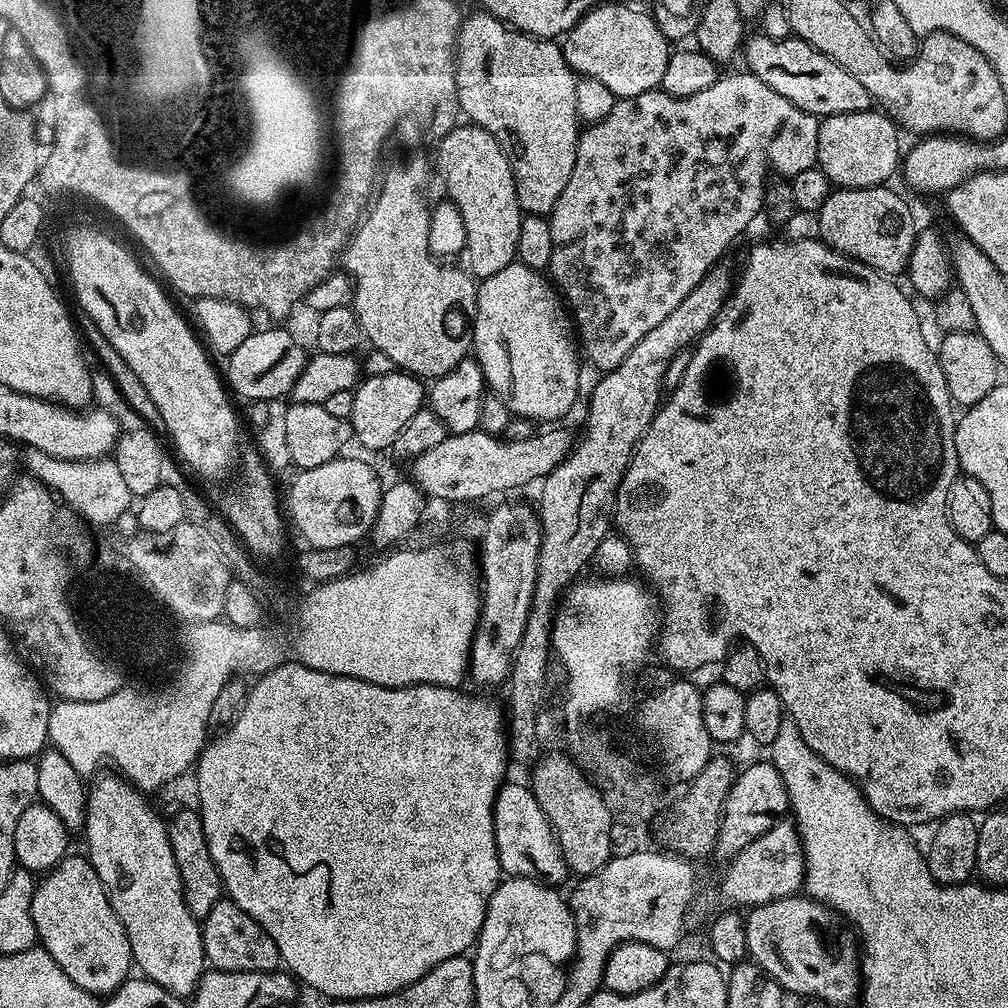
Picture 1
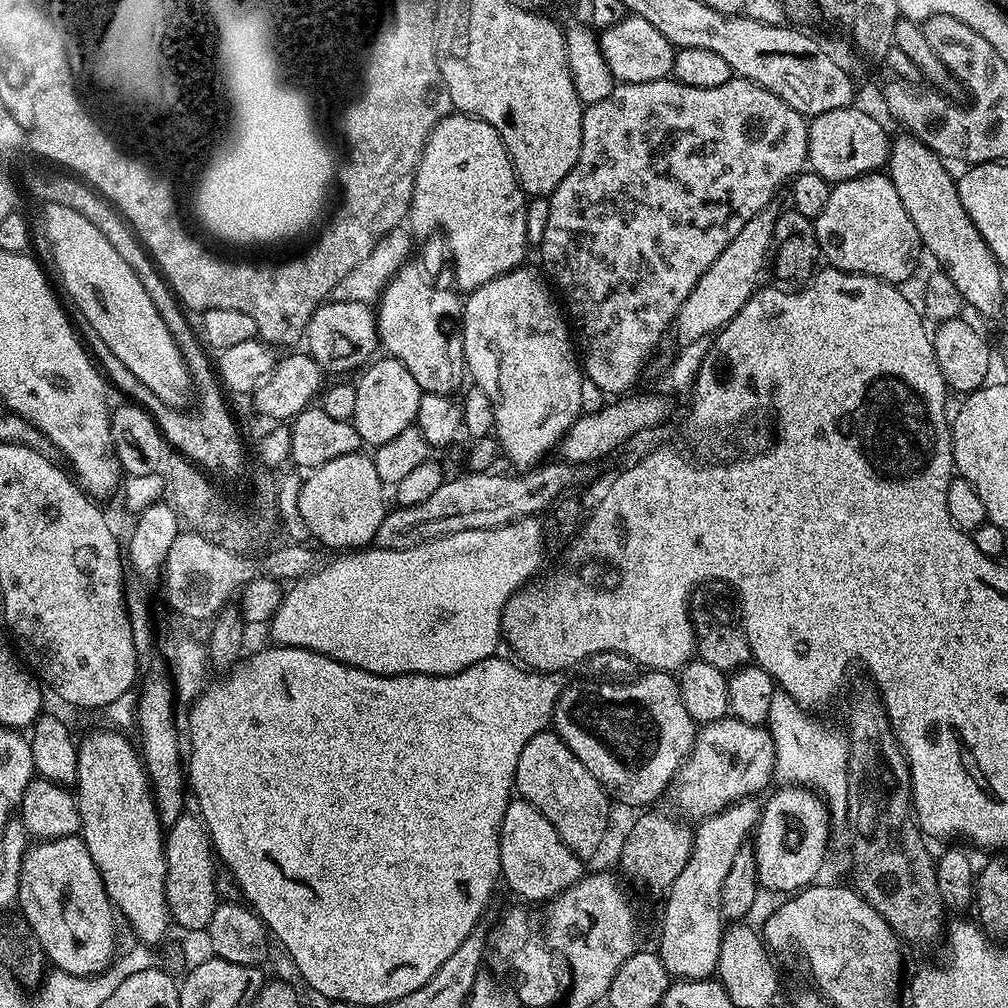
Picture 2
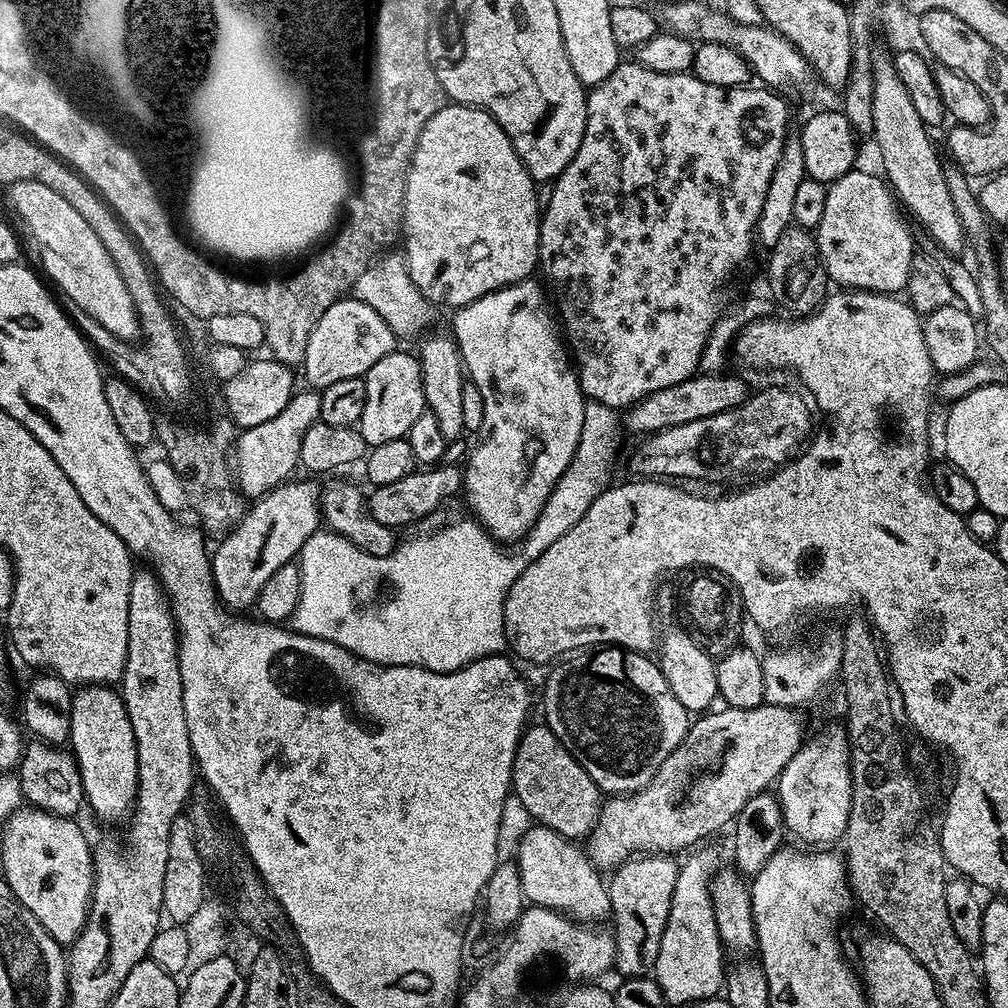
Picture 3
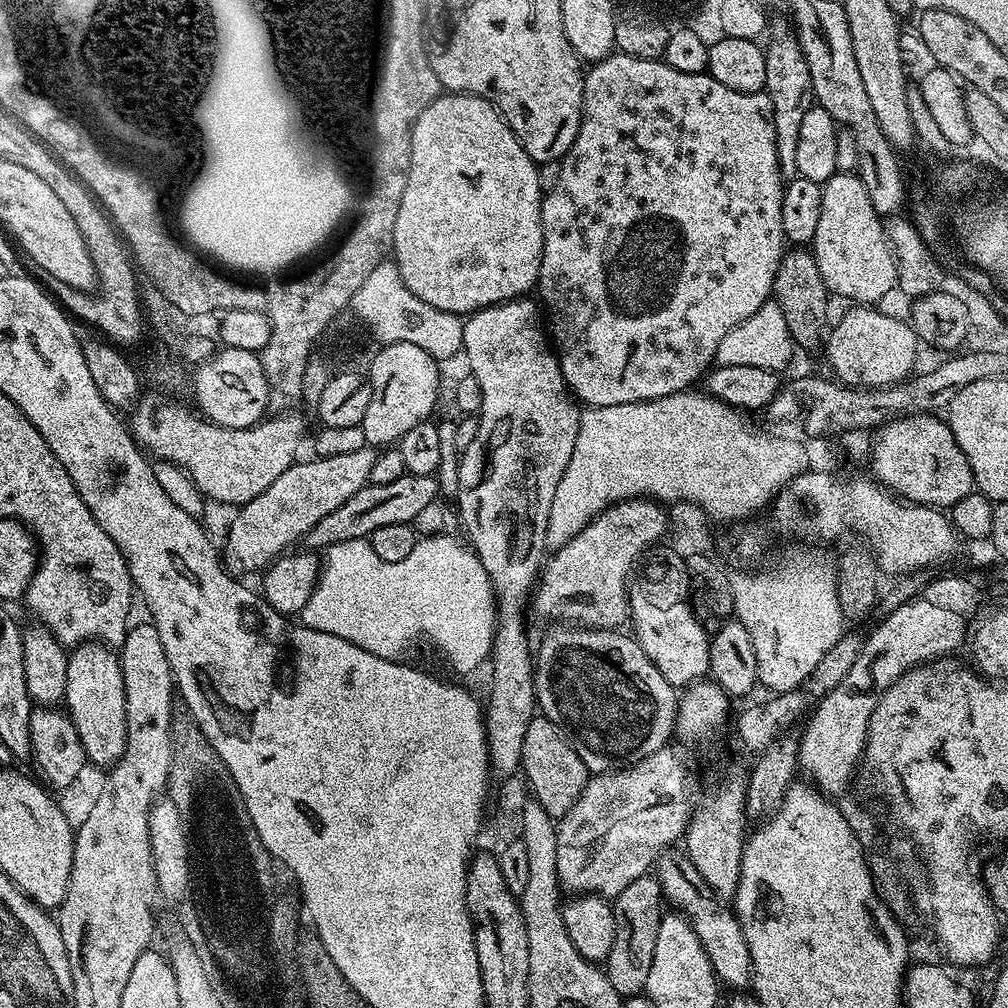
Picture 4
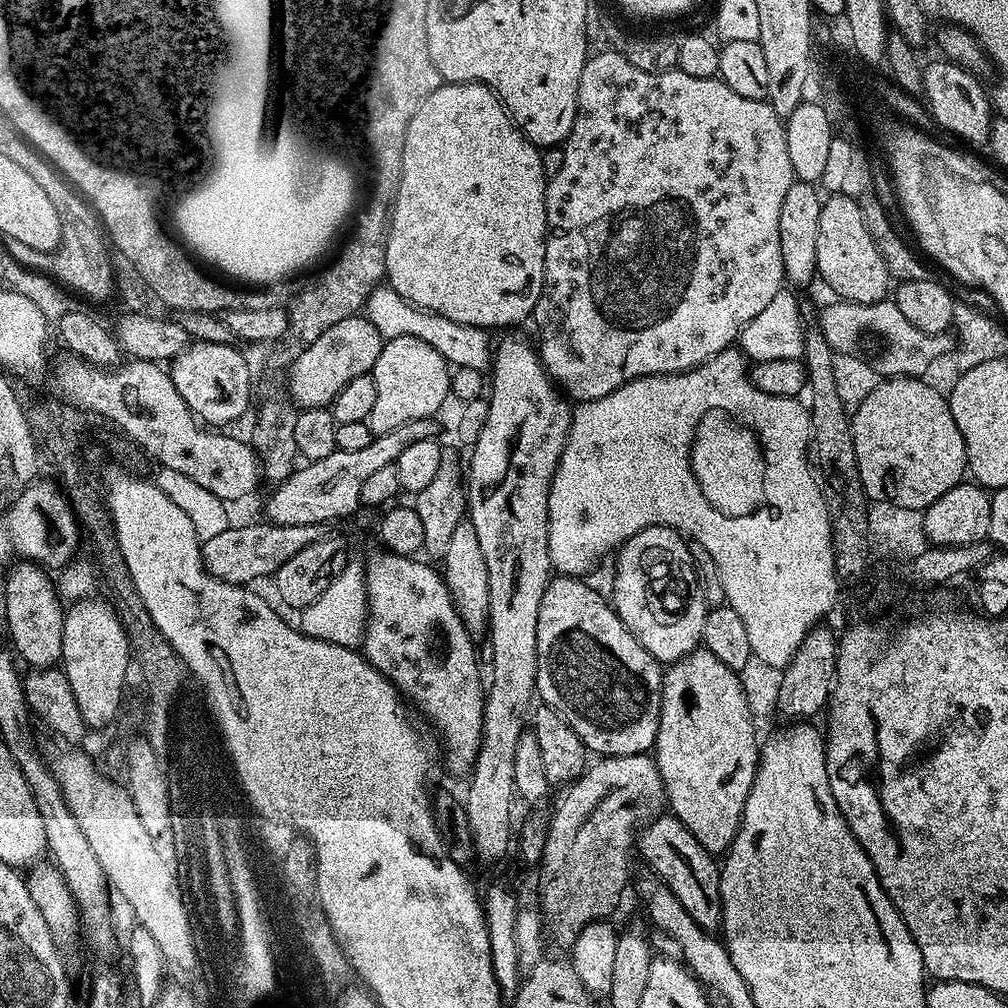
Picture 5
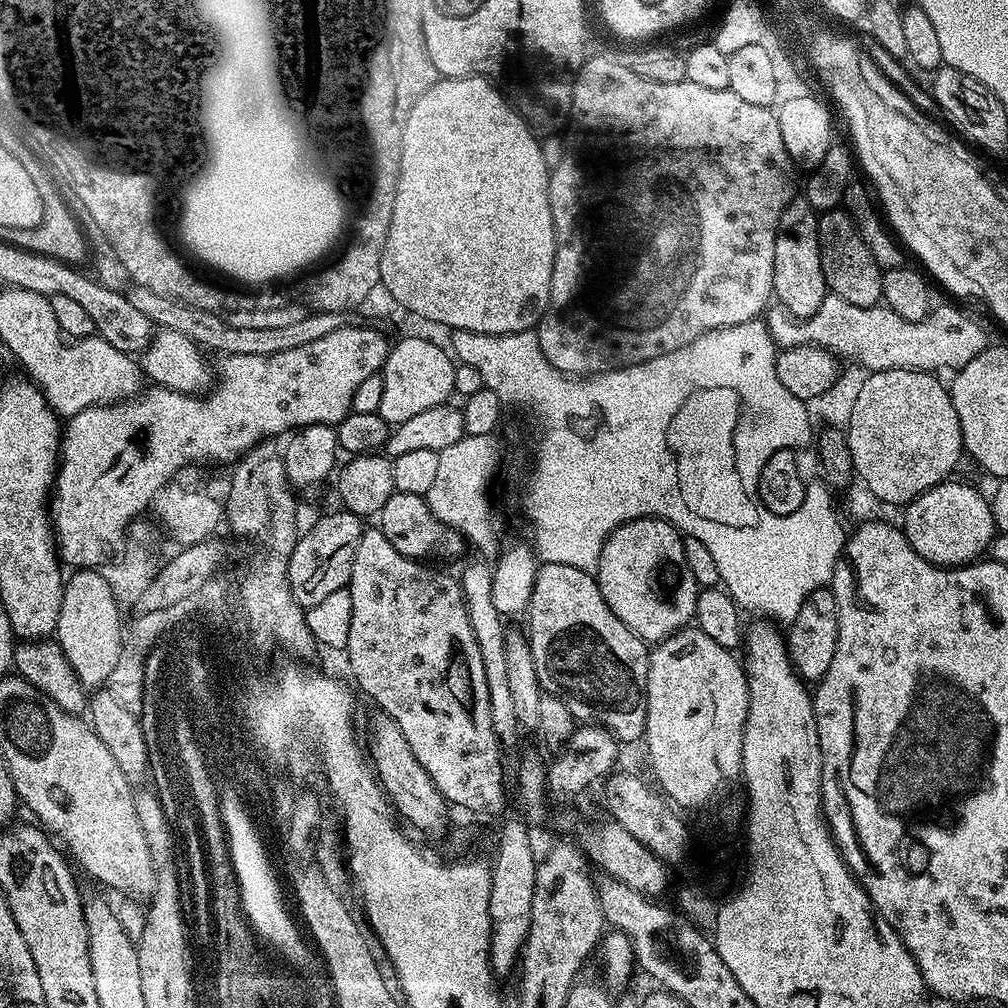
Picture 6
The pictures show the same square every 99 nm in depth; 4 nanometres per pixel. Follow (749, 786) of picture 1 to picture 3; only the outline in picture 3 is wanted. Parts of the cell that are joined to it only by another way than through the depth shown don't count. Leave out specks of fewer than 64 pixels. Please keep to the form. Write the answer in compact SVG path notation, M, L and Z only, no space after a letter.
M708 846L689 851L688 861L680 864L678 882L674 882L674 898L670 898L669 917L658 947L654 979L672 1006L690 1006L699 1000L719 997L724 987L726 949L720 943L712 905L712 877L718 871L718 863L715 850L704 847Z

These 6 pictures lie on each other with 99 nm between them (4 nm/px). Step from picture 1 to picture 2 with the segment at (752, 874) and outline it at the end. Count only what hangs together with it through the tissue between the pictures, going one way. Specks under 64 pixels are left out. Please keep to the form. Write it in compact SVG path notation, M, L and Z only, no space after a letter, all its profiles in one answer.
M780 786L780 789L769 798L763 801L762 811L760 813L760 823L754 829L754 840L756 836L756 844L754 843L754 851L756 854L756 879L761 889L769 888L772 892L784 892L783 894L795 894L801 888L809 887L817 879L816 876L820 872L820 867L824 864L824 855L828 852L828 824L830 825L830 813L824 802L810 788L802 788L799 786Z

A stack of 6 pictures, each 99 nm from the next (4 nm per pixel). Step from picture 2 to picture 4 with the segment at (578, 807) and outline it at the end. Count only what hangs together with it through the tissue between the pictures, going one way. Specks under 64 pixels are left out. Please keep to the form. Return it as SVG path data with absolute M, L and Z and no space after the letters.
M543 714L533 715L526 726L526 738L522 741L522 758L520 772L527 783L527 791L531 799L538 801L542 810L553 818L565 816L578 802L582 790L588 784L590 773L582 762L580 753L576 751L571 740L554 722L550 722Z

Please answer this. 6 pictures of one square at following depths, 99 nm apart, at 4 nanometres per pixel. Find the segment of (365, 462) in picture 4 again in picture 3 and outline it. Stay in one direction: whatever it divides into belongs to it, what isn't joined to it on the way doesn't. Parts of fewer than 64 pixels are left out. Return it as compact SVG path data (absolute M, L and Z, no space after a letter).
M293 479L282 483L274 491L259 497L236 527L219 541L221 544L216 552L214 548L210 556L212 582L225 609L236 614L247 613L247 608L255 605L262 586L270 582L270 574L284 564L293 563L299 557L306 538L321 527L322 488L312 481L315 479L304 479L308 480Z

